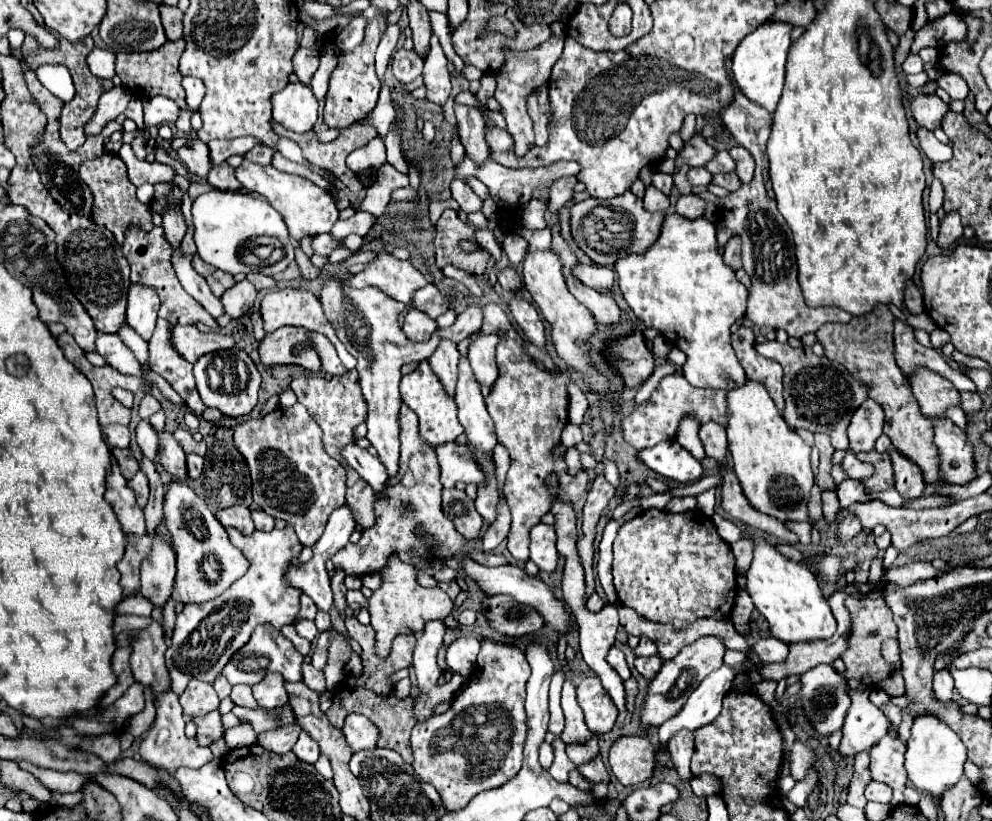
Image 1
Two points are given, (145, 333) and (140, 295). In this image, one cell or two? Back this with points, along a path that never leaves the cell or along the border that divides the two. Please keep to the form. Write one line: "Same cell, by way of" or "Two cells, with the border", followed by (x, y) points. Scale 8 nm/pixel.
Same cell, by way of (145, 329)

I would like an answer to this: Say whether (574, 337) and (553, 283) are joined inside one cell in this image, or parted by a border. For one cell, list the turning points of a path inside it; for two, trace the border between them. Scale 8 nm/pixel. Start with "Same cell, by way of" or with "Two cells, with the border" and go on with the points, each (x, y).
Same cell, by way of (563, 310)

